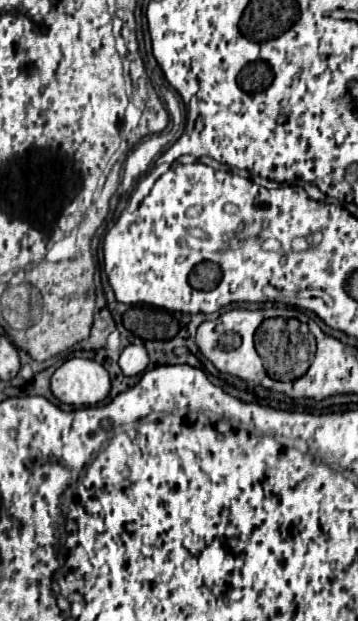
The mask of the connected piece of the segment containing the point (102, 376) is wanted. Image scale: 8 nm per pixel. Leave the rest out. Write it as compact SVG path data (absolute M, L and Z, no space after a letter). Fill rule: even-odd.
M67 359L51 377L53 395L67 405L95 405L109 395L109 389L107 369L93 359Z

